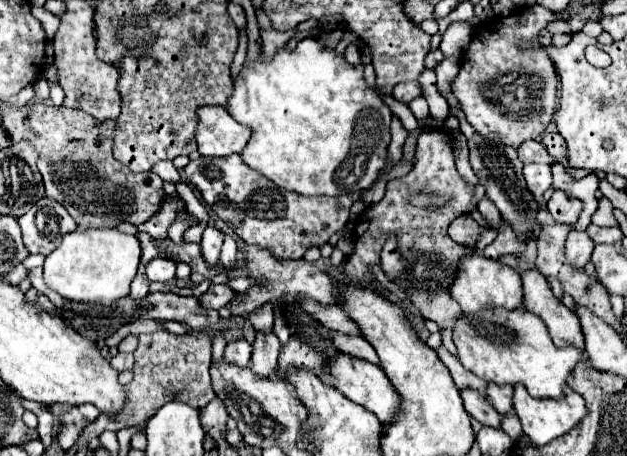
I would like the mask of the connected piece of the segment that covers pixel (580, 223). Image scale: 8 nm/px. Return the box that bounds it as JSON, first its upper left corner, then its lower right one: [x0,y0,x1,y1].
[553,164,599,231]

